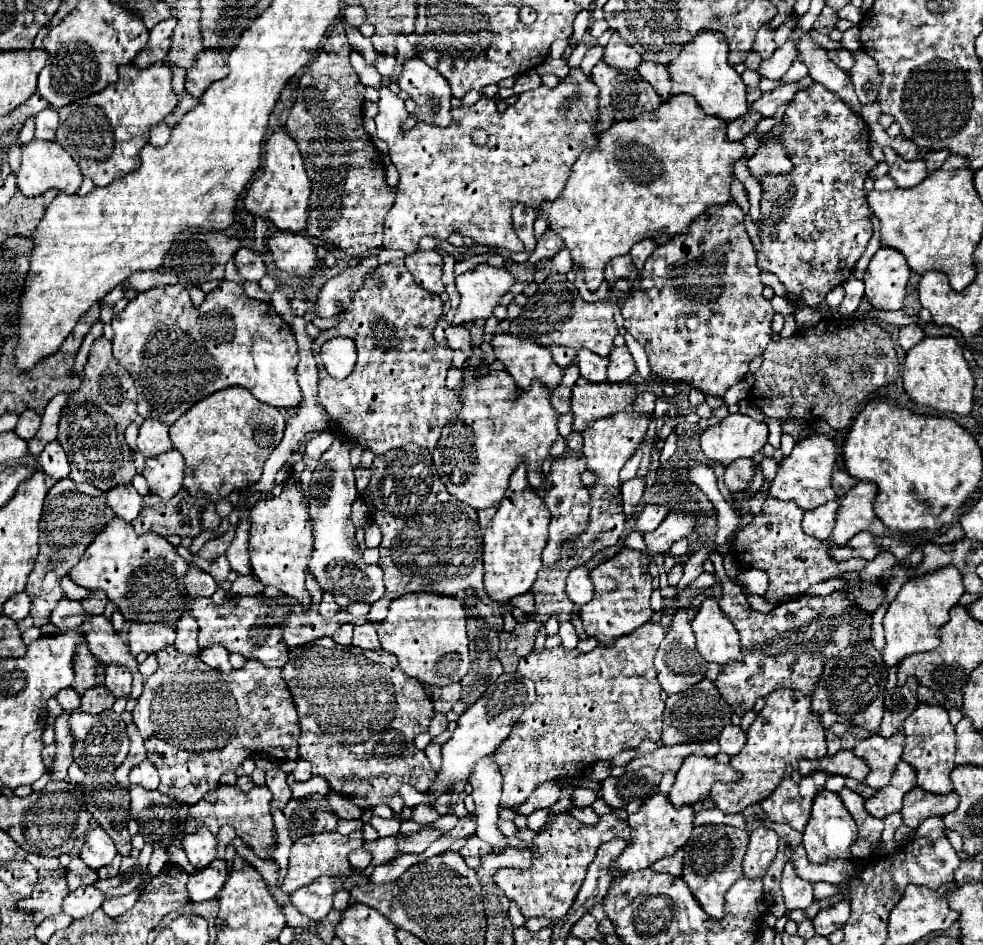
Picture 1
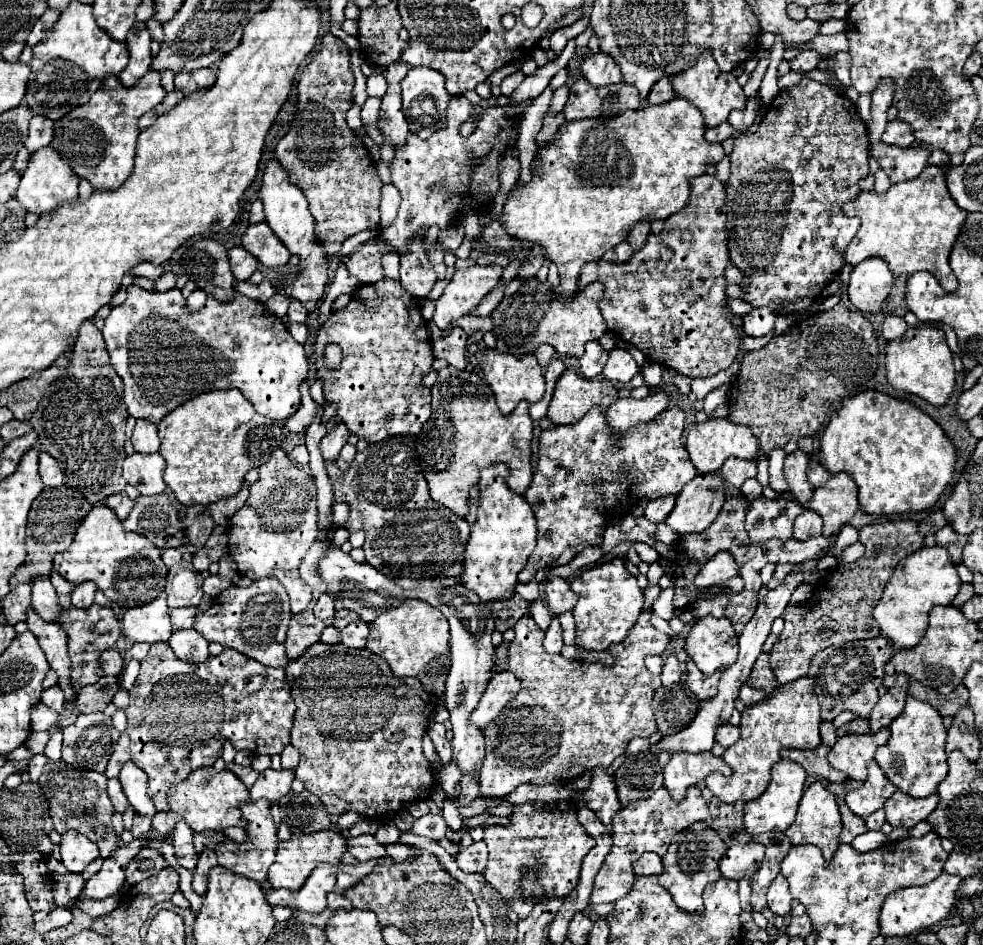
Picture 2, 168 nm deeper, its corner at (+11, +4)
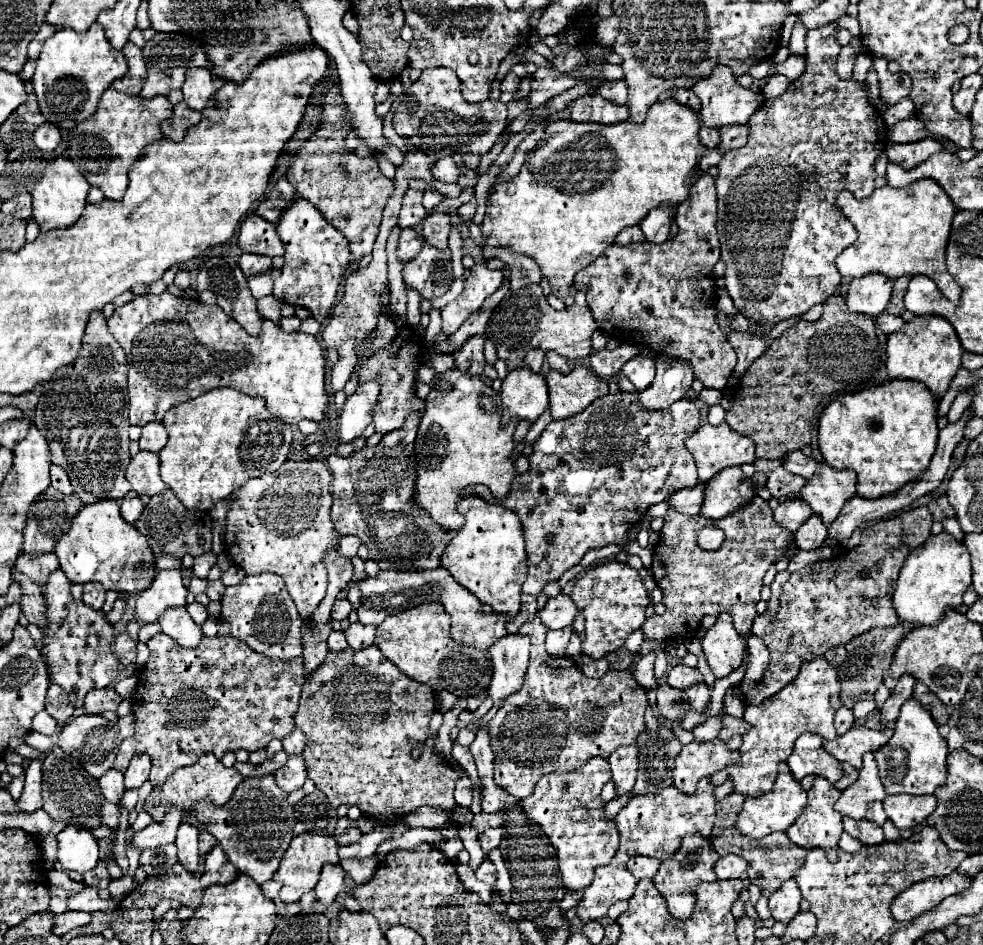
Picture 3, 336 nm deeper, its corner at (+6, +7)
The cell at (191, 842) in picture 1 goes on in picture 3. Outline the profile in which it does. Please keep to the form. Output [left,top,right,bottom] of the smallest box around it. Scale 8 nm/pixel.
[176,822,200,872]

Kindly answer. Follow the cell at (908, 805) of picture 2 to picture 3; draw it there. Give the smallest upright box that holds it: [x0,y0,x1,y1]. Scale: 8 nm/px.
[884,794,936,830]

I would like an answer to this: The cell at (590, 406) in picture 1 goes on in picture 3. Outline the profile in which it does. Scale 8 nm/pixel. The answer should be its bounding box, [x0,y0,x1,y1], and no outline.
[546,366,608,420]

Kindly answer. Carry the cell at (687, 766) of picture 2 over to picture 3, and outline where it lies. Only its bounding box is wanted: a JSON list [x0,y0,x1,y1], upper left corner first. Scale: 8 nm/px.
[674,740,738,794]

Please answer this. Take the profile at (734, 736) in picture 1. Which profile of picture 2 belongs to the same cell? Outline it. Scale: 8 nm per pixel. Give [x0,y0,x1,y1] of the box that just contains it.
[715,725,739,747]

